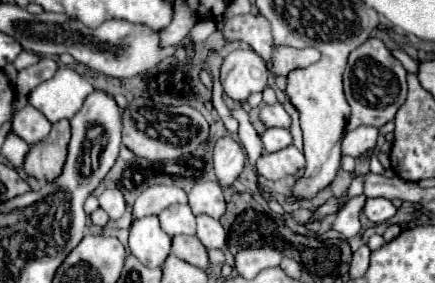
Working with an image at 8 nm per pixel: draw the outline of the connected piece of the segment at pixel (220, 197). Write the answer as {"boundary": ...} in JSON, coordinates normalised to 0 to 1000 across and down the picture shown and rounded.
{"boundary":[[[464,640],[432,682],[432,724],[446,760],[483,760],[506,774],[520,753],[520,710],[510,661],[497,640]]]}

